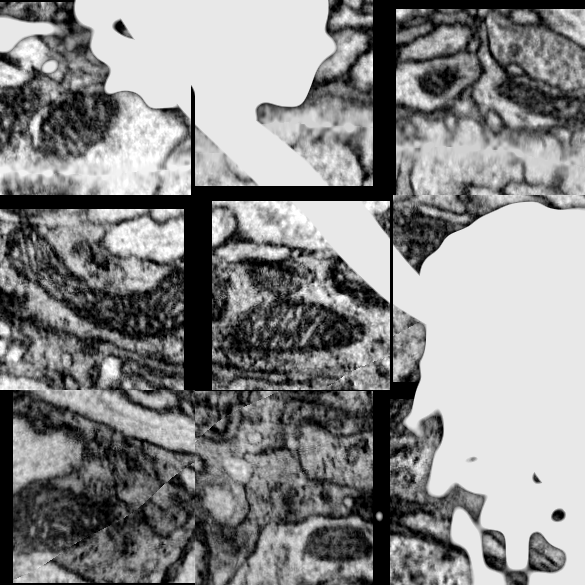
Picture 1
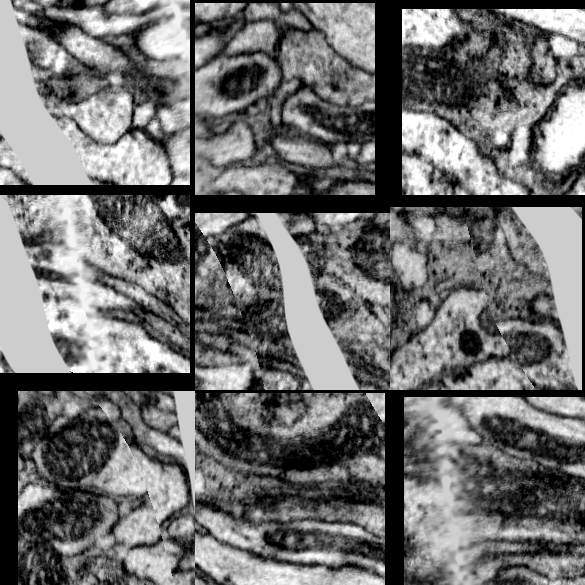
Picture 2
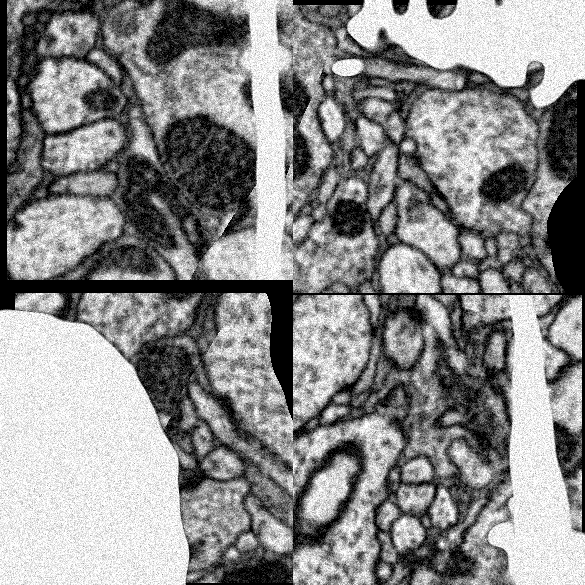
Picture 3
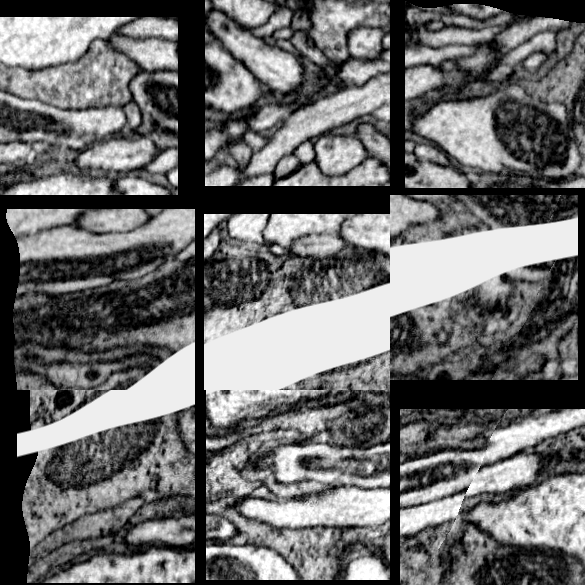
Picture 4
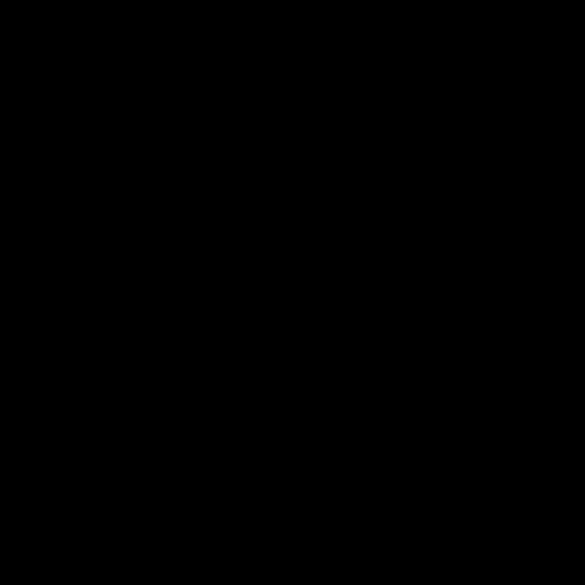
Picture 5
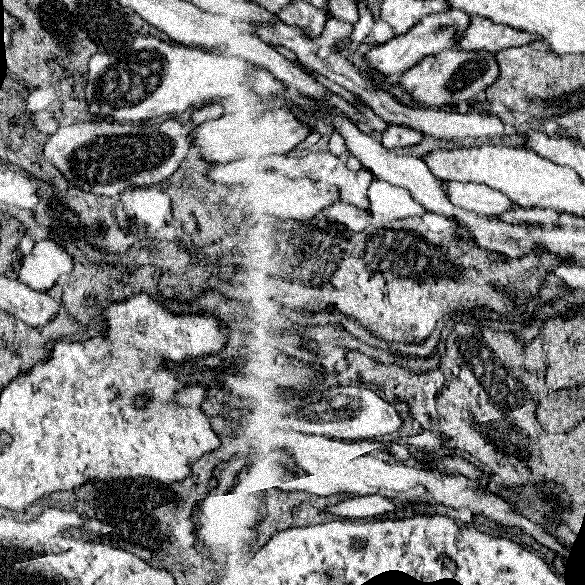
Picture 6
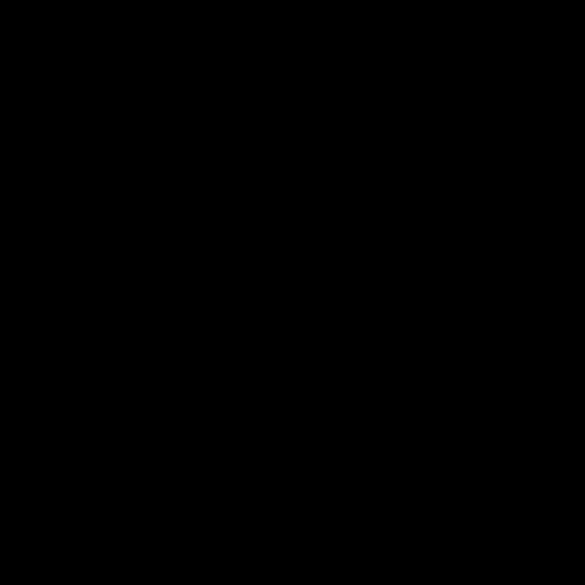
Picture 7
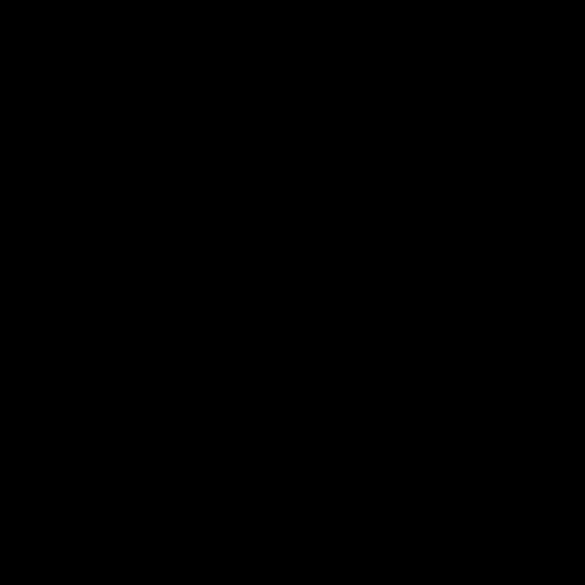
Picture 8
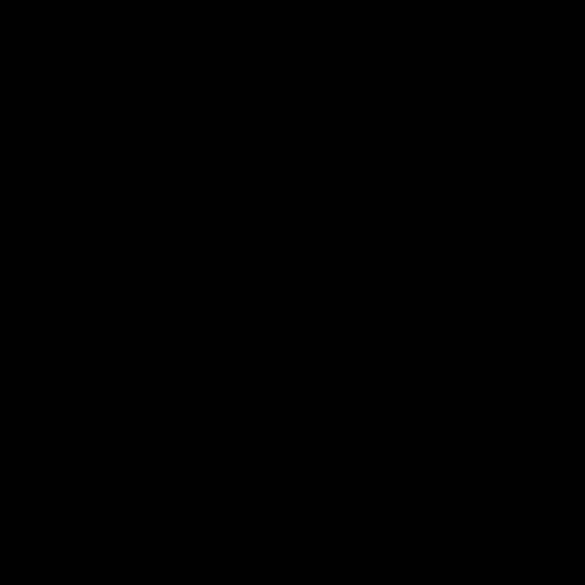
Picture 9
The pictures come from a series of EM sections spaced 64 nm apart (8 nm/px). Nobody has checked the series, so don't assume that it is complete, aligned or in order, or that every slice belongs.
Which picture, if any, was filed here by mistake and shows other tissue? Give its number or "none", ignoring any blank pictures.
3

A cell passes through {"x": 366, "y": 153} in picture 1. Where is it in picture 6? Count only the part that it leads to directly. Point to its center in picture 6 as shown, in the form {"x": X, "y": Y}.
{"x": 394, "y": 136}

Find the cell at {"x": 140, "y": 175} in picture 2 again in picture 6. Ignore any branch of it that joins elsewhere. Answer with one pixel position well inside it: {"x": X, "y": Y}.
{"x": 323, "y": 168}

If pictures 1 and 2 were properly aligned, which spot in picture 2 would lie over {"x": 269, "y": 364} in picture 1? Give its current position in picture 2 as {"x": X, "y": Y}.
{"x": 234, "y": 324}

